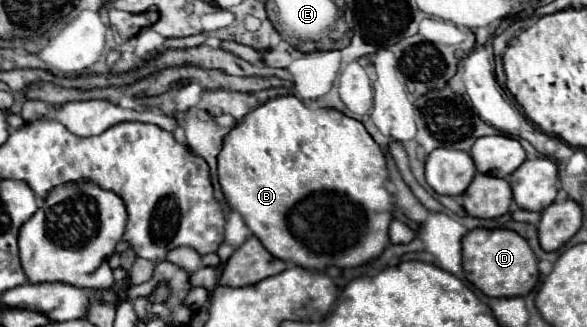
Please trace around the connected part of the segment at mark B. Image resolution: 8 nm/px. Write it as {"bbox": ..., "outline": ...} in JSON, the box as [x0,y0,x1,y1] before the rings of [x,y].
{"bbox":[218,95,394,273],"outline":[[[284,95],[284,97],[276,97],[276,99],[266,101],[264,105],[254,109],[250,115],[246,115],[226,135],[224,147],[218,155],[218,179],[220,179],[220,185],[222,185],[222,191],[224,191],[228,205],[244,217],[248,229],[262,241],[262,245],[274,257],[284,259],[284,261],[292,261],[294,265],[300,265],[300,267],[306,267],[306,269],[312,269],[318,273],[326,271],[326,267],[330,267],[330,265],[334,265],[338,269],[348,269],[348,267],[356,267],[356,265],[362,265],[362,263],[378,257],[386,249],[386,245],[390,243],[388,241],[388,225],[392,221],[394,203],[392,203],[392,195],[384,187],[384,183],[388,179],[384,153],[376,145],[376,141],[368,135],[368,131],[362,127],[360,121],[350,119],[336,109],[310,109],[294,95]]]}

